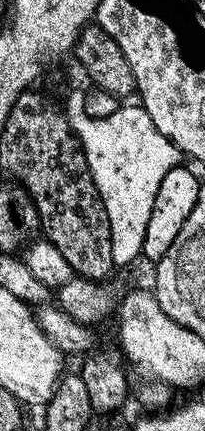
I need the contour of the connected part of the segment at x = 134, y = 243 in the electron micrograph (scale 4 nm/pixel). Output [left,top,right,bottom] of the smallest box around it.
[70,105,181,269]

